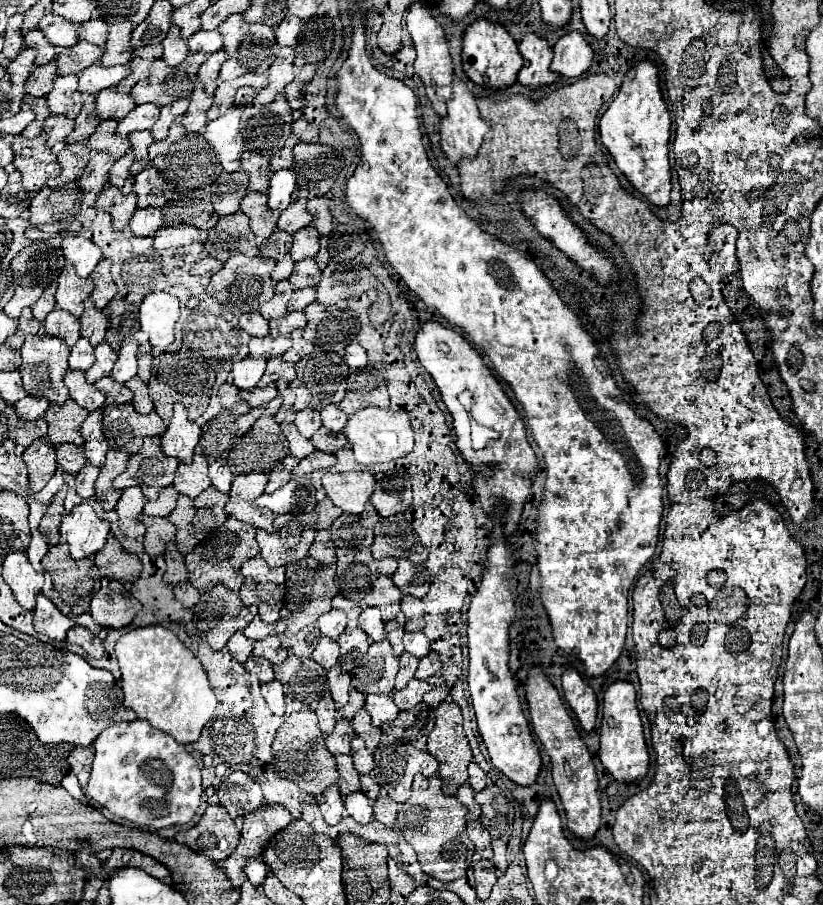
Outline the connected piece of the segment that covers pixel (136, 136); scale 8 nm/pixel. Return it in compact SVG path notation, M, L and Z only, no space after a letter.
M133 132L133 134L129 134L129 140L131 140L131 148L133 148L133 152L135 152L135 156L137 156L137 160L135 160L135 164L133 164L133 174L137 174L137 172L141 172L143 168L145 168L145 162L147 162L147 148L155 142L155 138L151 136L151 132Z

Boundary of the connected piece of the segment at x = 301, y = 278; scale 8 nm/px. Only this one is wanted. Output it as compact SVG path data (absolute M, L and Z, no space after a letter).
M313 258L295 262L295 270L289 276L289 282L293 288L305 288L305 286L317 286L321 280L321 268Z

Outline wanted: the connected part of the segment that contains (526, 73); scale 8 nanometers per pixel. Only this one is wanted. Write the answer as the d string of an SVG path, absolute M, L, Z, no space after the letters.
M529 32L519 42L519 52L527 60L525 68L519 72L521 86L537 90L537 88L545 88L559 80L559 76L555 72L551 72L551 68L549 68L553 52L545 38L539 38L533 32Z

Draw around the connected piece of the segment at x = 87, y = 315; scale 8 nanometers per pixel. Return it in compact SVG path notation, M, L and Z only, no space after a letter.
M91 298L85 300L85 312L79 320L81 320L81 336L83 338L87 338L93 346L103 342L105 332L109 328L109 318L101 310L95 308Z

